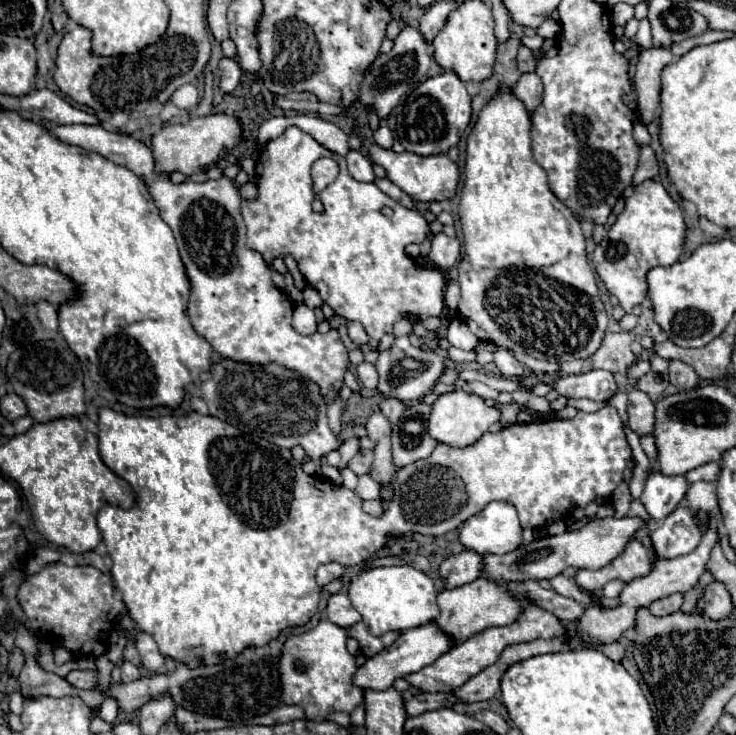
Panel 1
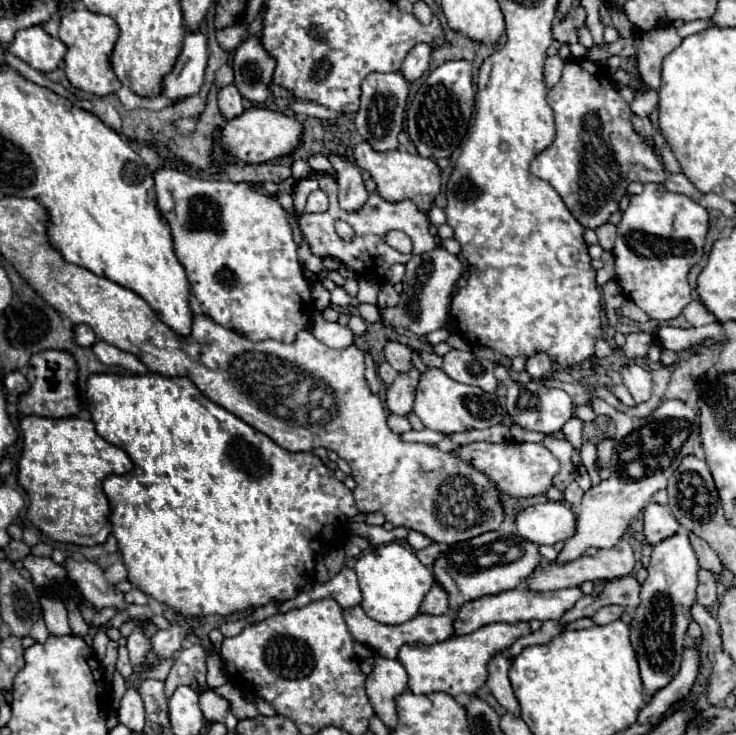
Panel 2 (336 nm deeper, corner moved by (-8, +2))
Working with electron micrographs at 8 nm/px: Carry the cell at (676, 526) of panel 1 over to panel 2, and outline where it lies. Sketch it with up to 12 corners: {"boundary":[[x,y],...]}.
{"boundary":[[686,531],[652,547],[632,617],[648,693],[680,669],[698,559]]}

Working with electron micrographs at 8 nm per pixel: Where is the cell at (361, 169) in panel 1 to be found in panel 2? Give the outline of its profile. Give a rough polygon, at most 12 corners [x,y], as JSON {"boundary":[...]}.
{"boundary":[[328,155],[338,173],[340,207],[356,211],[368,199],[360,167]]}

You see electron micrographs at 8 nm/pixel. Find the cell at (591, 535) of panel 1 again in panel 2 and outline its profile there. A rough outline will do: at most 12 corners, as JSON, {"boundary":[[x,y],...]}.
{"boundary":[[490,531],[434,563],[450,607],[516,589],[538,545]]}

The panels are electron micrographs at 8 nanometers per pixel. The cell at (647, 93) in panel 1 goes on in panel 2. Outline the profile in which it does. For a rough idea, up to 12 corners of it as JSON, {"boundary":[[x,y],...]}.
{"boundary":[[674,25],[638,35],[638,71],[660,87],[662,61],[680,43]]}

